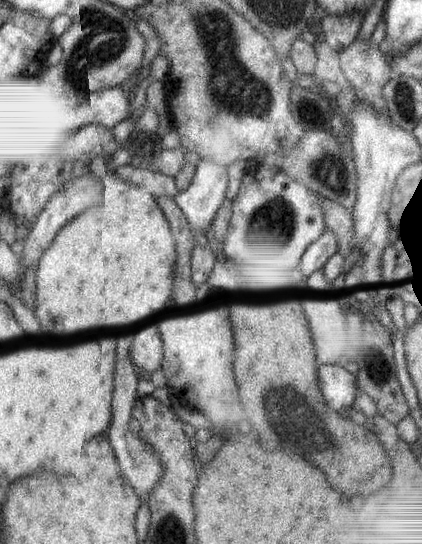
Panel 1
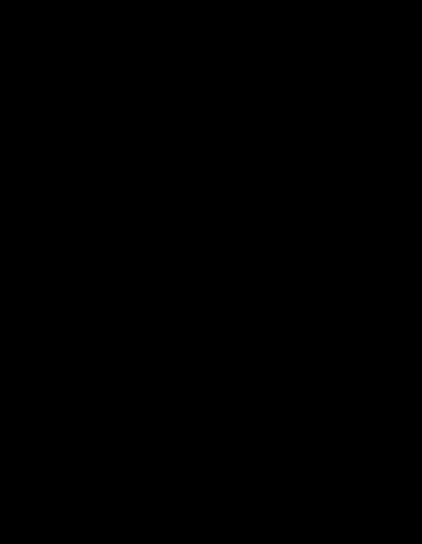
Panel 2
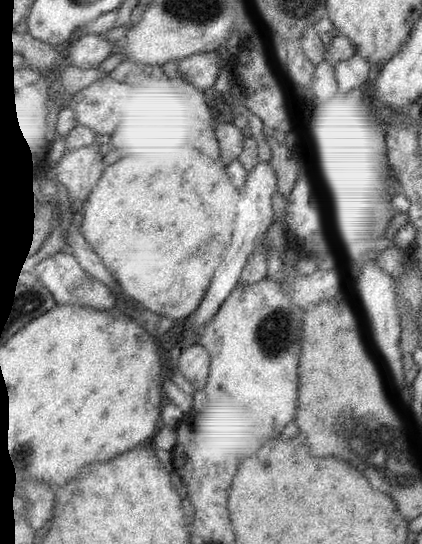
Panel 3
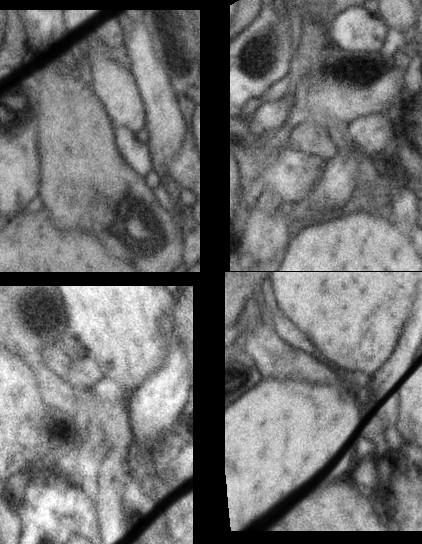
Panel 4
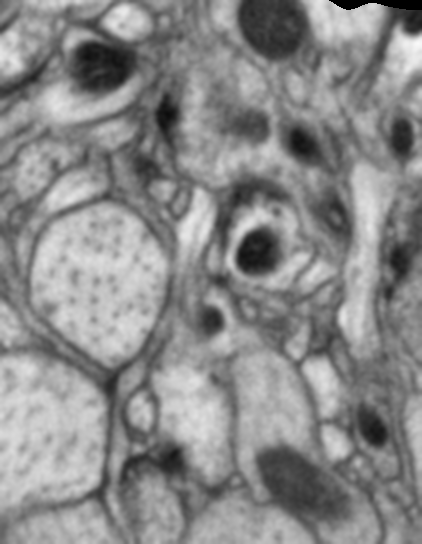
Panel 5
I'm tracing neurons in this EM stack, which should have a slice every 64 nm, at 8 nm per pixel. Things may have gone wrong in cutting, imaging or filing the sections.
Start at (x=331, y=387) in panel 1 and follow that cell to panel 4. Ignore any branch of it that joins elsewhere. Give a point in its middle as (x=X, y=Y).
(x=134, y=153)

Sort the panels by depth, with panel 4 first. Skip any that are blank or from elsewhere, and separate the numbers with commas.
4, 3, 5, 1

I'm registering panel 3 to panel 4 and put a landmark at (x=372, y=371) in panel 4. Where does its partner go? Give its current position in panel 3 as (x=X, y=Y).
(x=177, y=317)

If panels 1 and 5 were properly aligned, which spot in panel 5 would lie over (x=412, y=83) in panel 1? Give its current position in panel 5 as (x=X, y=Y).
(x=407, y=117)

